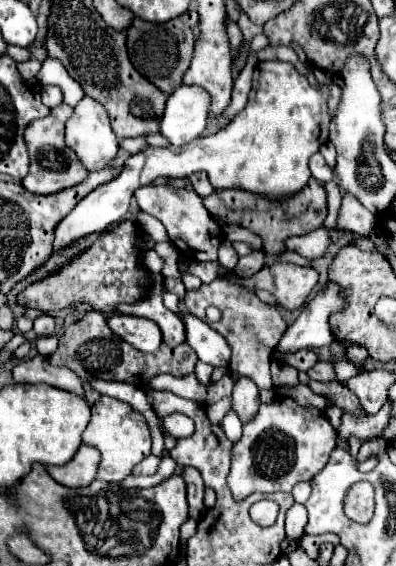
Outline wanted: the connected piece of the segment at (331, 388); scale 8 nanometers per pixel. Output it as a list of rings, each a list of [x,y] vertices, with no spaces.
[[[309,380],[309,386],[313,388],[315,394],[329,394],[329,396],[331,396],[331,403],[338,405],[344,412],[352,416],[363,416],[365,414],[361,409],[357,396],[350,390],[343,388],[343,386],[339,386],[337,382],[323,384],[323,382]]]

